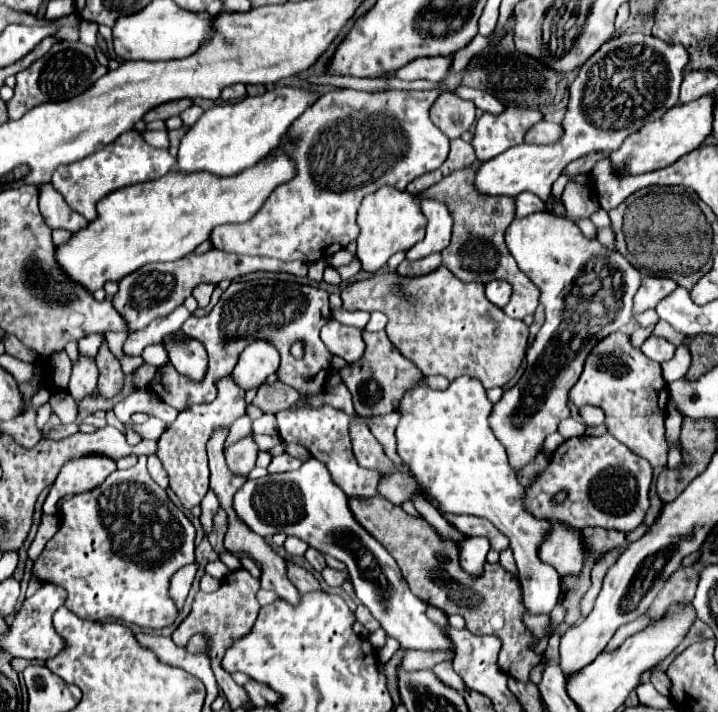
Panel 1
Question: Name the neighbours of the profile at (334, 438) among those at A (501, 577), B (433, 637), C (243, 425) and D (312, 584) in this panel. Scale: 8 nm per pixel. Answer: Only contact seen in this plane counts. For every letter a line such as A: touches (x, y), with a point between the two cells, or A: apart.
A: touches (362, 496)
B: touches (330, 475)
C: apart
D: apart

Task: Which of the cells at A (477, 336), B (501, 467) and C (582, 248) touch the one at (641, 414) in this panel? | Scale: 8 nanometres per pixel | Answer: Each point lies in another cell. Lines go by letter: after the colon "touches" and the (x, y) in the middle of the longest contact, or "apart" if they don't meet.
A: apart
B: apart
C: touches (579, 376)

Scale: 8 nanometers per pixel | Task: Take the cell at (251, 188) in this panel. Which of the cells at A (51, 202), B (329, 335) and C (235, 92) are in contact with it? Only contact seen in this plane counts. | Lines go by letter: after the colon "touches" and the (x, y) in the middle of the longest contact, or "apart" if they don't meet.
A: touches (81, 228)
B: apart
C: apart

